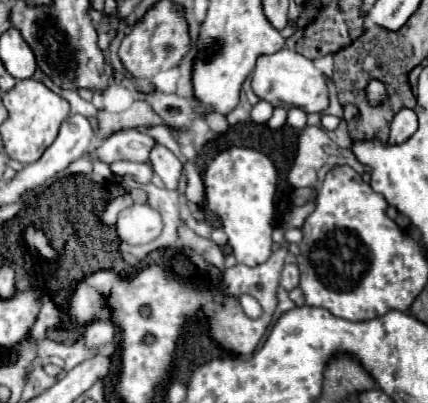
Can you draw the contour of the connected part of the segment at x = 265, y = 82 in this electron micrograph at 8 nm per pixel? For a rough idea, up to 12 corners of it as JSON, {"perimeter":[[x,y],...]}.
{"perimeter":[[295,50],[259,56],[253,92],[323,112],[329,78]]}

